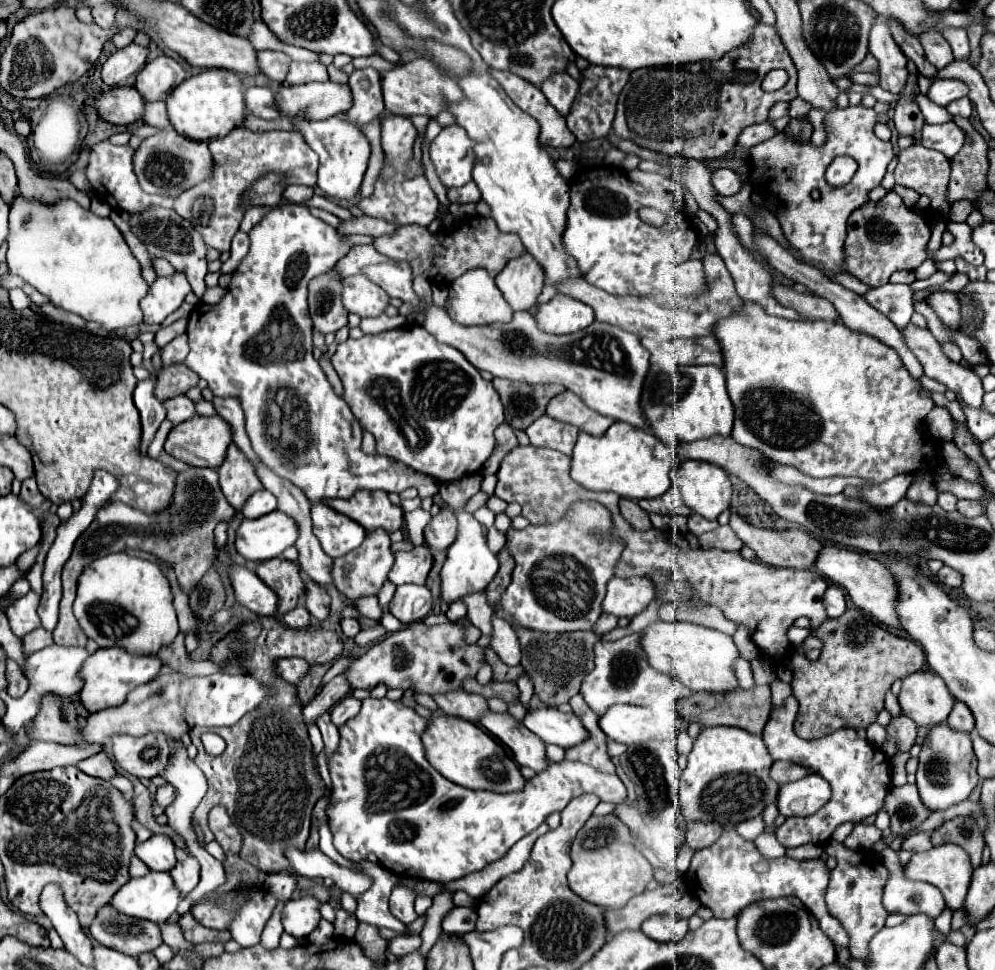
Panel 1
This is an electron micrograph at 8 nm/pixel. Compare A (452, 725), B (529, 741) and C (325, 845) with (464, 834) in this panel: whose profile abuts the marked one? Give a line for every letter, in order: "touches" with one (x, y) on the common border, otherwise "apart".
A: touches (457, 783)
B: touches (544, 769)
C: touches (333, 841)

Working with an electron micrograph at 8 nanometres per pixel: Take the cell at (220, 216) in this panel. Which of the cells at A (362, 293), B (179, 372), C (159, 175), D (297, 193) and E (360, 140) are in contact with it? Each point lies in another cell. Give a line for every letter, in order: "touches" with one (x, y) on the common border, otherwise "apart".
A: apart
B: apart
C: touches (205, 180)
D: touches (299, 184)
E: touches (313, 151)

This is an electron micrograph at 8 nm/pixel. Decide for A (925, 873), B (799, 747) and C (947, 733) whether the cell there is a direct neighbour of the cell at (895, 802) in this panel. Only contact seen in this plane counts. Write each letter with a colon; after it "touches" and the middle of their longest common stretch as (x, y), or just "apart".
A: apart
B: touches (885, 796)
C: touches (921, 798)

